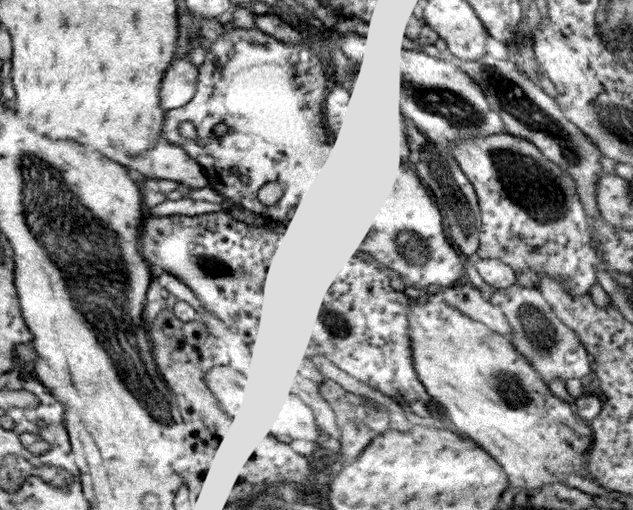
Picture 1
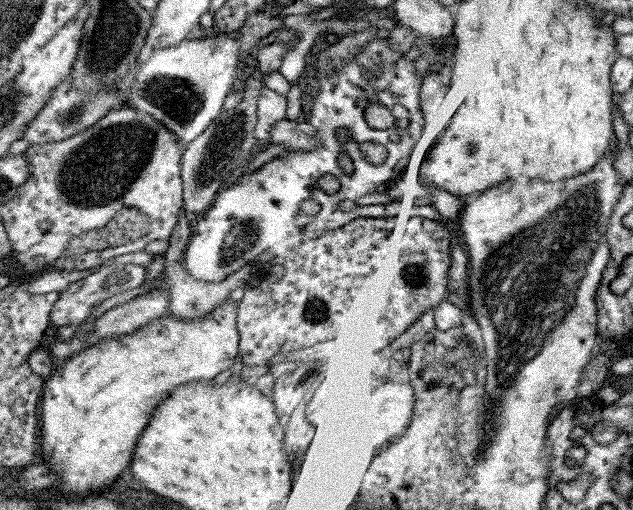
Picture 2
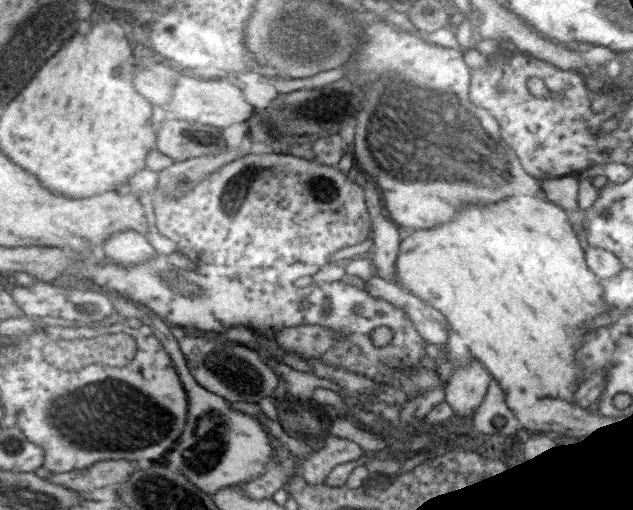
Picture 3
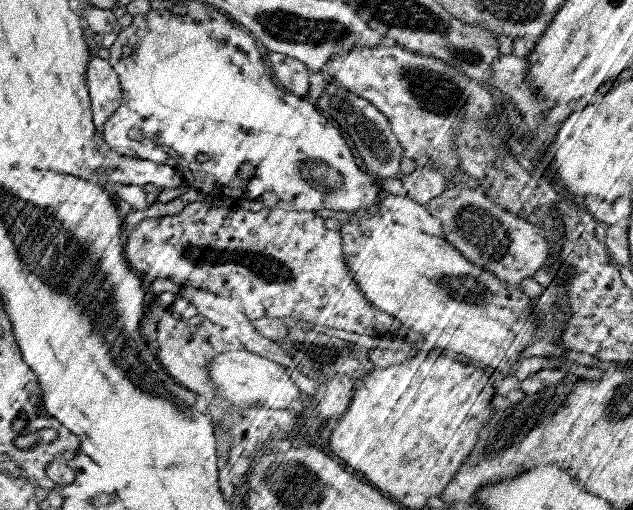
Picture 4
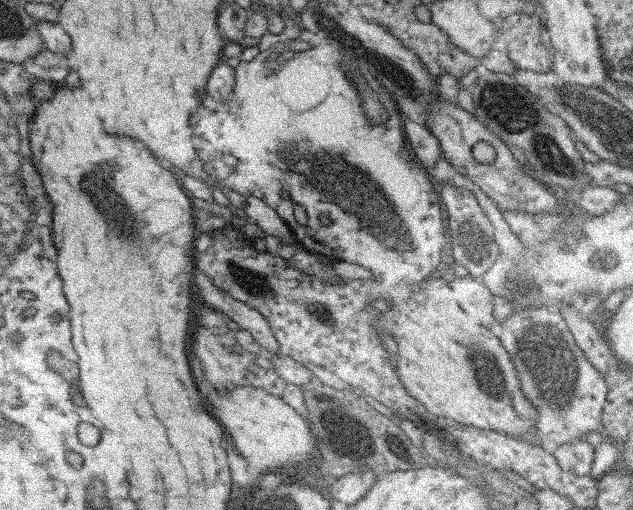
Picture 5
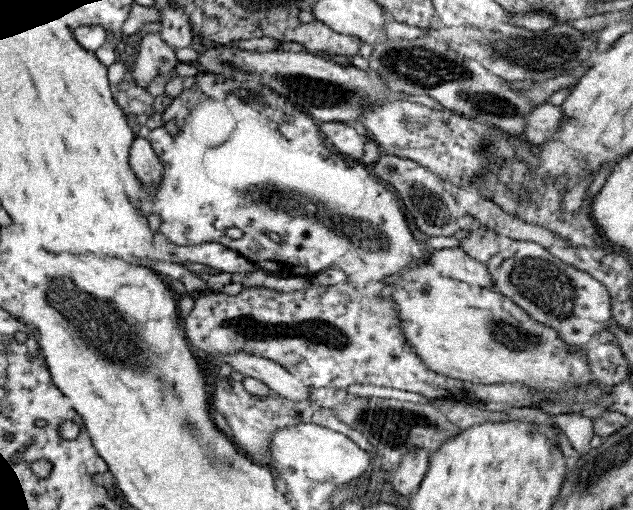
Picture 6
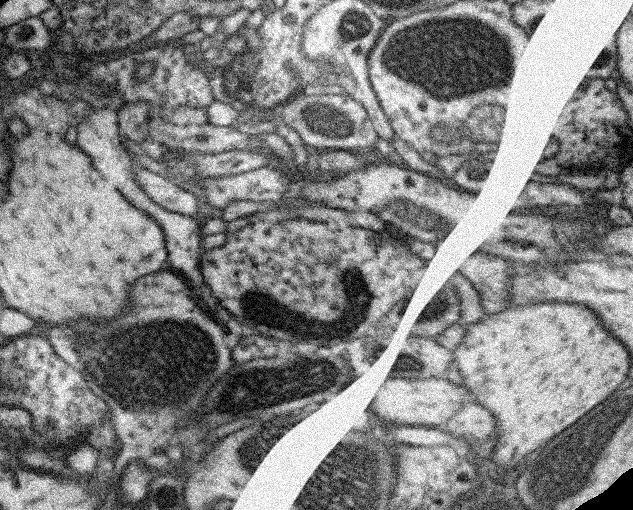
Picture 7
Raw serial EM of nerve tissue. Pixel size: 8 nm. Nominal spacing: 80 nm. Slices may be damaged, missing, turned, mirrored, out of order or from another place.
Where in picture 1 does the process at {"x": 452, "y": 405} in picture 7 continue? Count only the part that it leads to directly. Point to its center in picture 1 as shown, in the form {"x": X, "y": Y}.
{"x": 287, "y": 417}

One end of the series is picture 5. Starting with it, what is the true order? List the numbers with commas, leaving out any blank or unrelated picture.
5, 6, 4, 1, 2, 3, 7

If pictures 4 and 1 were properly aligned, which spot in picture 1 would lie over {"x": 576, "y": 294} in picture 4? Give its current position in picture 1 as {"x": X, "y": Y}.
{"x": 603, "y": 416}

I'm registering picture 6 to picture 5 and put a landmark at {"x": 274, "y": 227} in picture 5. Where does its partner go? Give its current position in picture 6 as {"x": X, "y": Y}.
{"x": 238, "y": 268}

